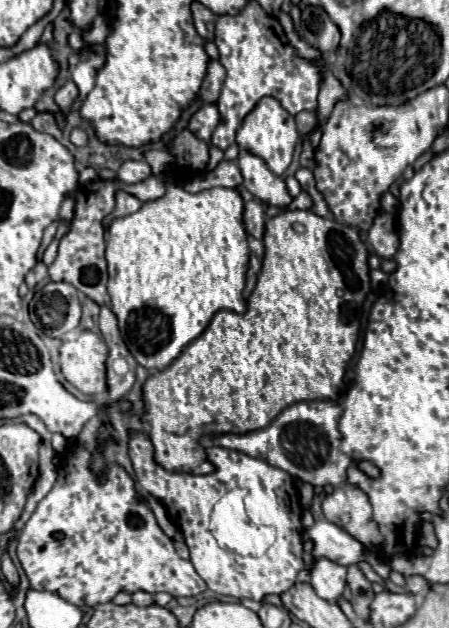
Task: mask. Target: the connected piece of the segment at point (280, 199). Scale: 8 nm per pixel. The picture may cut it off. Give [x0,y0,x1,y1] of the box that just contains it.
[238,149,292,207]

